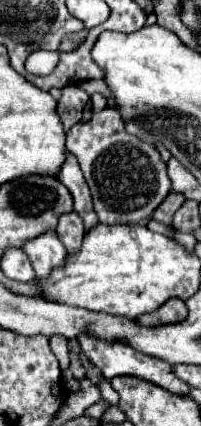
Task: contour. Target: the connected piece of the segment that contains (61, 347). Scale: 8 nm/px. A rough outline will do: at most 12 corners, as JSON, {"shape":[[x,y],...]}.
{"shape":[[50,337],[50,349],[60,361],[62,371],[68,369],[68,339]]}

